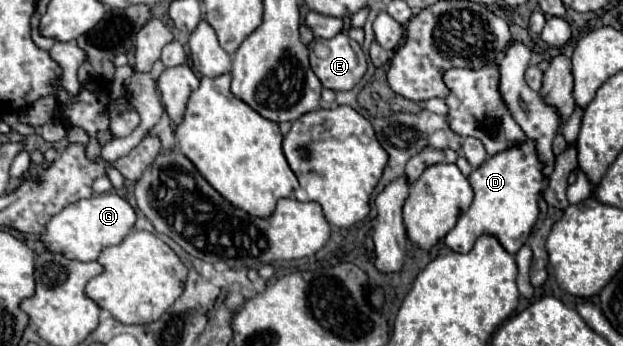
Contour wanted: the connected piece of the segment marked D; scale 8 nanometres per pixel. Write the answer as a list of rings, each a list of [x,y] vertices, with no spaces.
[[[527,139],[489,157],[481,167],[471,171],[469,183],[475,191],[475,199],[459,217],[457,225],[447,233],[445,245],[451,251],[467,253],[473,249],[477,237],[487,233],[495,235],[499,243],[515,255],[527,243],[529,233],[539,219],[539,199],[549,185],[549,177],[543,173],[543,163],[537,153],[537,143]]]

